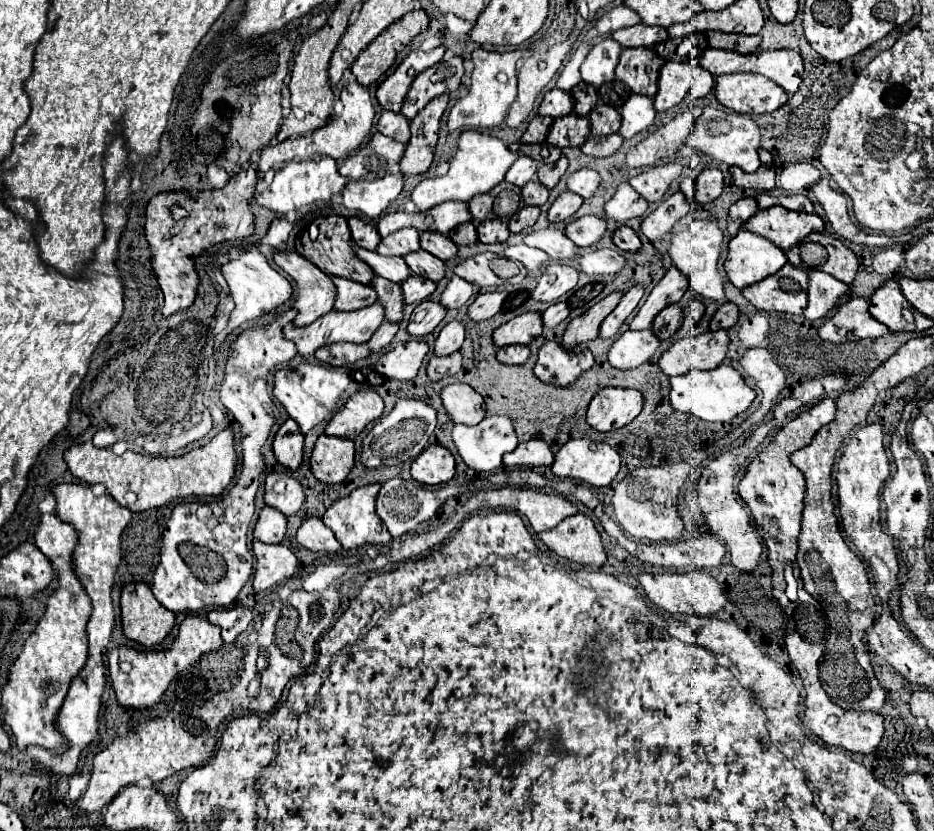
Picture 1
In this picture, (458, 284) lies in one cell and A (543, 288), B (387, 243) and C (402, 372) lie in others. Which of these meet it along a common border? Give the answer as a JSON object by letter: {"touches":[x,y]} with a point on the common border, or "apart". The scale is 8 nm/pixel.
{"A":"apart","B":"apart","C":"apart"}

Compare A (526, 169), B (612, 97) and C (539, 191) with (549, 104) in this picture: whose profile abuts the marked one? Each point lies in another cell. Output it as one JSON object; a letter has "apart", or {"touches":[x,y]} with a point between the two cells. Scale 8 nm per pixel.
{"A":"apart","B":"apart","C":"apart"}

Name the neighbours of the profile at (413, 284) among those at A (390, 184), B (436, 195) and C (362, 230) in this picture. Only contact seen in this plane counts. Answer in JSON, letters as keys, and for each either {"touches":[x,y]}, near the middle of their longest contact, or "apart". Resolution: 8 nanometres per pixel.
{"A":"apart","B":"apart","C":"apart"}

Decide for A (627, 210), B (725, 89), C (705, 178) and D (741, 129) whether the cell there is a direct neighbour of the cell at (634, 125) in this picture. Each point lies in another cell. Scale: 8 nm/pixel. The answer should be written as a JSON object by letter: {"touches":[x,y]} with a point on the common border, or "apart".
{"A":"apart","B":"apart","C":"apart","D":"apart"}

